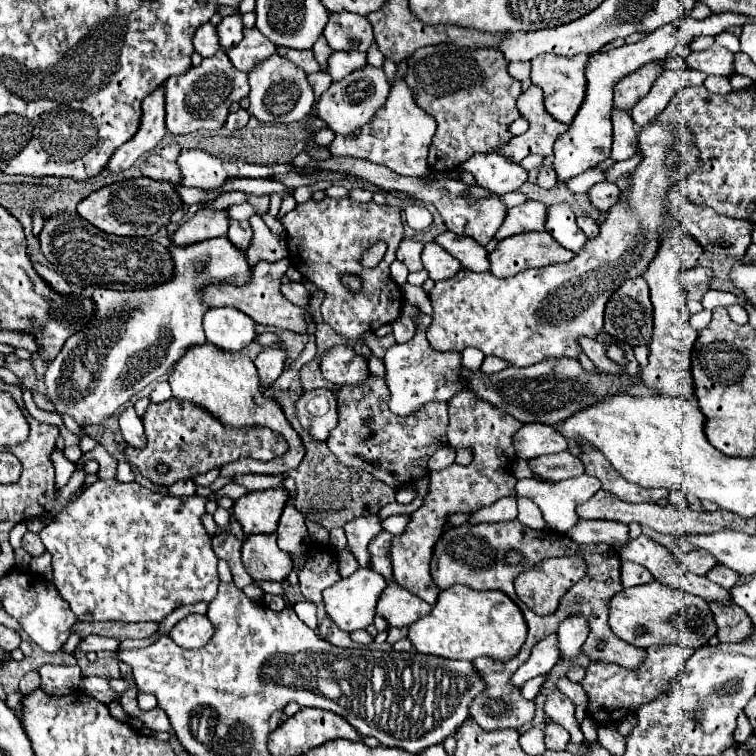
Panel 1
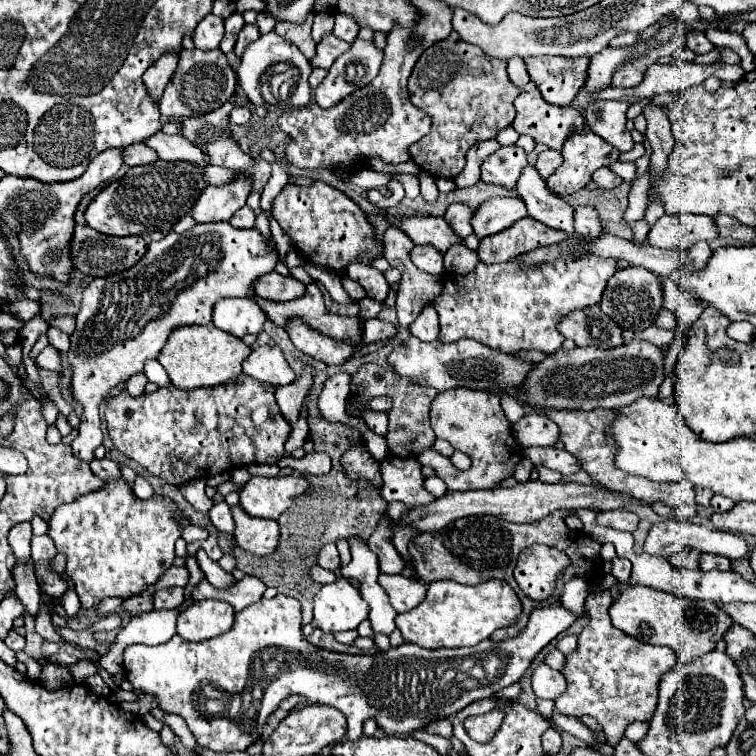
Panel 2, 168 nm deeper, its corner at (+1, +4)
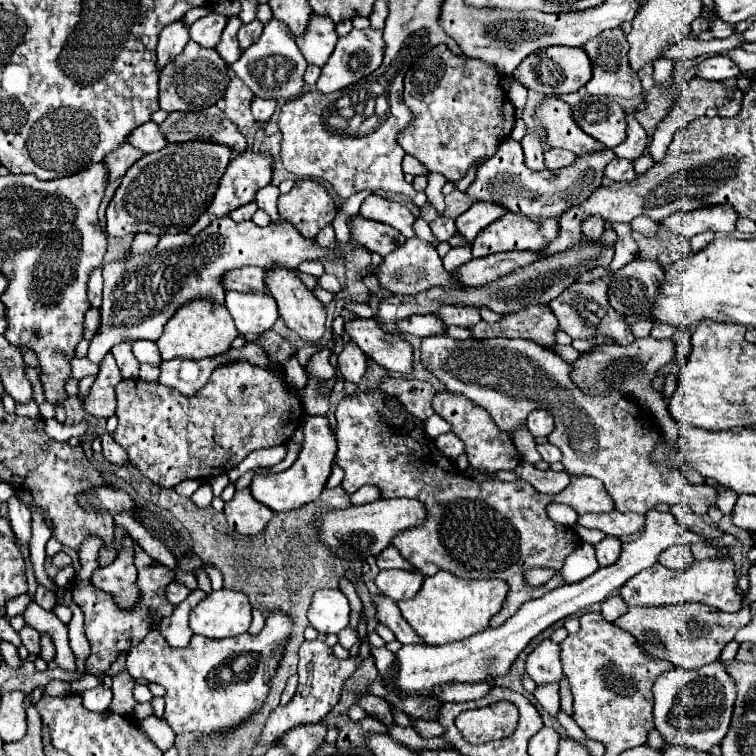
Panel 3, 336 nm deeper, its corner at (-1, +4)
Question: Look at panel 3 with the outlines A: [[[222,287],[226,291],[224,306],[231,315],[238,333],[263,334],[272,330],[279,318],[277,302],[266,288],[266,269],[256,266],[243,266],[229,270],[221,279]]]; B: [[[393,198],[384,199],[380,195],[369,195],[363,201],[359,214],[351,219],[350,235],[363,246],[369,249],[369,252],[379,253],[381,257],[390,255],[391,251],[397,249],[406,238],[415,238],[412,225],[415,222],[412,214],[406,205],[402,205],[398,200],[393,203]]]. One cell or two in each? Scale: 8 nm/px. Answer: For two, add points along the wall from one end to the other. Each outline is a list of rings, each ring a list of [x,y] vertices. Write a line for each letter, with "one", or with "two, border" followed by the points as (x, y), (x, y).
A: two, border (226, 292), (228, 290), (237, 290), (240, 292), (259, 291), (267, 293)
B: two, border (359, 214), (394, 227), (405, 238)

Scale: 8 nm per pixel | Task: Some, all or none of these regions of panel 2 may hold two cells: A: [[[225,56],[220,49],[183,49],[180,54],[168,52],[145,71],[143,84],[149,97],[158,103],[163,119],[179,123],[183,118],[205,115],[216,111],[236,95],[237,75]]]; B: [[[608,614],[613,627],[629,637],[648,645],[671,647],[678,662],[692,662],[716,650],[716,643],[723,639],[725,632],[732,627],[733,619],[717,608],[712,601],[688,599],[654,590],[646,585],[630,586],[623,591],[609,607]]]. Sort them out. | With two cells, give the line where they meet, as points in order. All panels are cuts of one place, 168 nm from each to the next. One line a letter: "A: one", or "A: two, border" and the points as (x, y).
A: two, border (178, 54), (178, 61), (160, 96), (158, 104)
B: one

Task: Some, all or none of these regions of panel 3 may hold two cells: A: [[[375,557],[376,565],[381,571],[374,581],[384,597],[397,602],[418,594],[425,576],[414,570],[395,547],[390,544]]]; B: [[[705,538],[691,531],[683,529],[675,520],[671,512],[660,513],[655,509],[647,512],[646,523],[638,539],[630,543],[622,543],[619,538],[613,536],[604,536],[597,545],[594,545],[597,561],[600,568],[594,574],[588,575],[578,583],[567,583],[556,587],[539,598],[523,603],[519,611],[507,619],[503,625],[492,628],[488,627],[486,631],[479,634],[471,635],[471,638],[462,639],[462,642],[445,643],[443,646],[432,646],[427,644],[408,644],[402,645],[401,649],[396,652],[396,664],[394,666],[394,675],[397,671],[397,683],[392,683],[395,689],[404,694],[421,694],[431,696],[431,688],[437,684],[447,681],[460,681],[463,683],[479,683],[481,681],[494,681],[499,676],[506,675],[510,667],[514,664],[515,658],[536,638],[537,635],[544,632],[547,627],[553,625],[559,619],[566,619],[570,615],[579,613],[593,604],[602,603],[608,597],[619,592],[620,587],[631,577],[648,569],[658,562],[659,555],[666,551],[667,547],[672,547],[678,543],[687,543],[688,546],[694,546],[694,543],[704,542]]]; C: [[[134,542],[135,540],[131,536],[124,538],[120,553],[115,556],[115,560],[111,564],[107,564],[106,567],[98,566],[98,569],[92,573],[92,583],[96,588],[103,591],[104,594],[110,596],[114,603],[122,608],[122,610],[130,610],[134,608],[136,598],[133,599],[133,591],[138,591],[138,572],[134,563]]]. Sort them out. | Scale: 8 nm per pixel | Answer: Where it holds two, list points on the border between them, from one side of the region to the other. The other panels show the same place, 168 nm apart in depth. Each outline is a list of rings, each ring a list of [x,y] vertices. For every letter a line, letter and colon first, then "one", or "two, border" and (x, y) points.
A: two, border (381, 570), (386, 568), (413, 570)
B: two, border (623, 544), (617, 561), (608, 566), (600, 567)
C: one

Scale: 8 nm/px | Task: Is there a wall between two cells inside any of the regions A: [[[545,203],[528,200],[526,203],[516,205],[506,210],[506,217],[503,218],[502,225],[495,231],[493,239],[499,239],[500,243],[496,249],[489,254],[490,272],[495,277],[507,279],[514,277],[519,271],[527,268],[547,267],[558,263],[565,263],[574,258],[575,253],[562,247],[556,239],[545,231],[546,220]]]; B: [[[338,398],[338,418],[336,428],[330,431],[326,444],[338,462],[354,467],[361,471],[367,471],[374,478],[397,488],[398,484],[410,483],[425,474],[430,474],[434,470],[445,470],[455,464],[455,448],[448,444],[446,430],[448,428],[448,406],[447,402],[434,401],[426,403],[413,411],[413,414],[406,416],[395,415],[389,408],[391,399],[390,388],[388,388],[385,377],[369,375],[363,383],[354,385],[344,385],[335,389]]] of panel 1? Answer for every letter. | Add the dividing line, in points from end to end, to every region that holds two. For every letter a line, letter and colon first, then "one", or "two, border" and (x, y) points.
A: two, border (544, 231), (529, 230), (518, 232), (500, 240)
B: two, border (448, 446), (438, 448), (429, 457), (427, 469), (430, 472)

